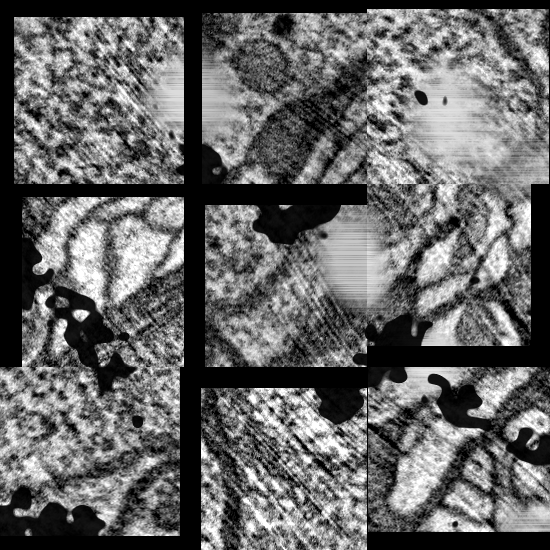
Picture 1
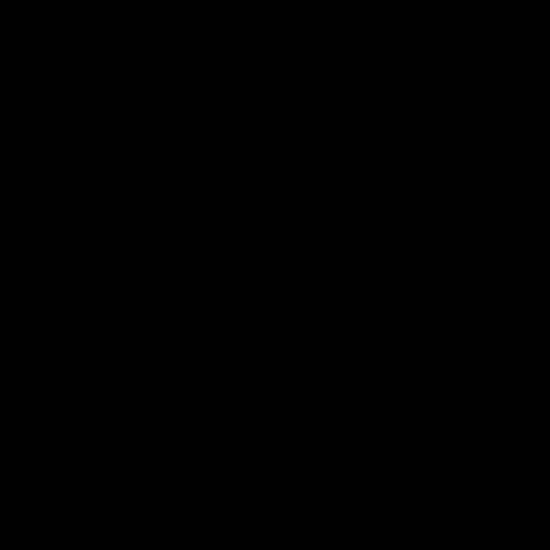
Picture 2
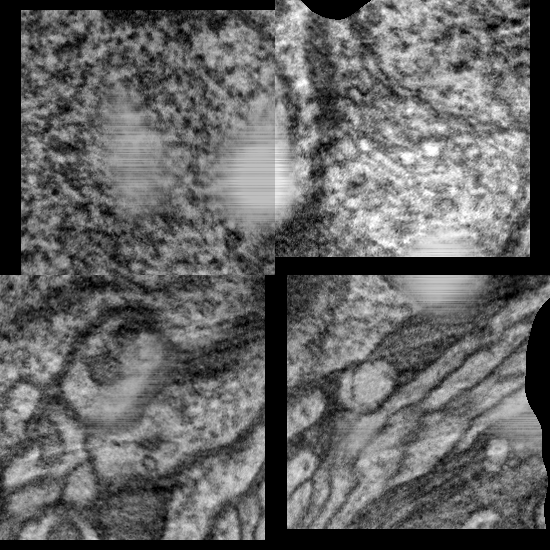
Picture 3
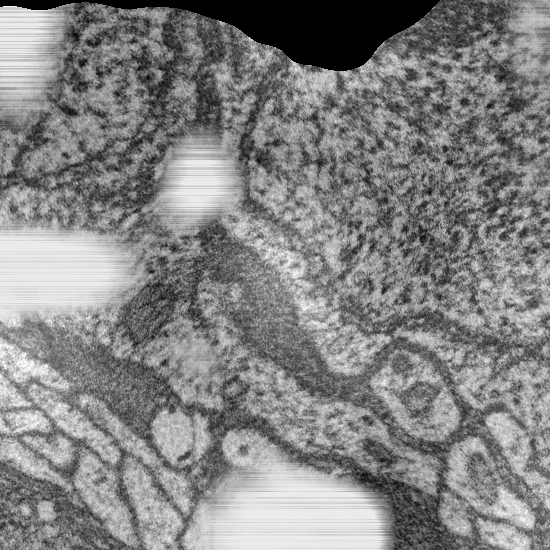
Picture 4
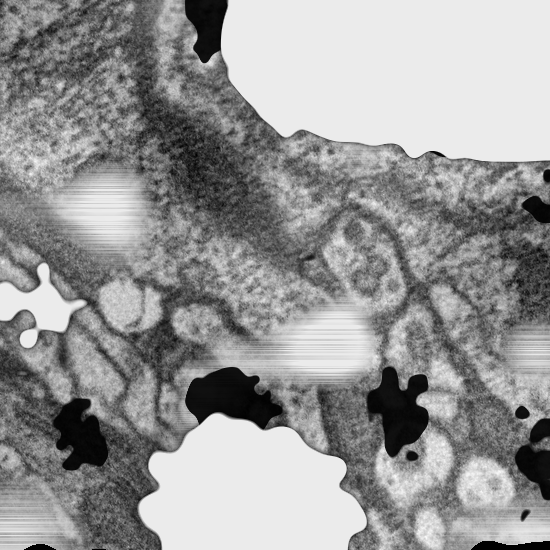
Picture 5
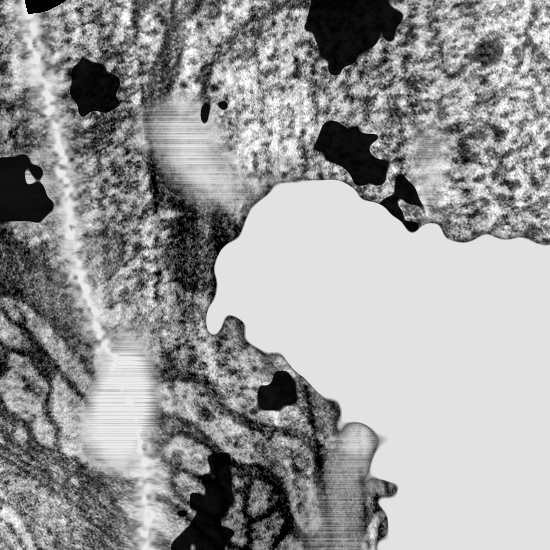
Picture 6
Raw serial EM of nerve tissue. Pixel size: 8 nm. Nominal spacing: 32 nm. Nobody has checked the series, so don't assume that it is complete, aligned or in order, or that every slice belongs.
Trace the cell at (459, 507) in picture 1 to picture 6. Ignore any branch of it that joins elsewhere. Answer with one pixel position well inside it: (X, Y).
(263, 533)

